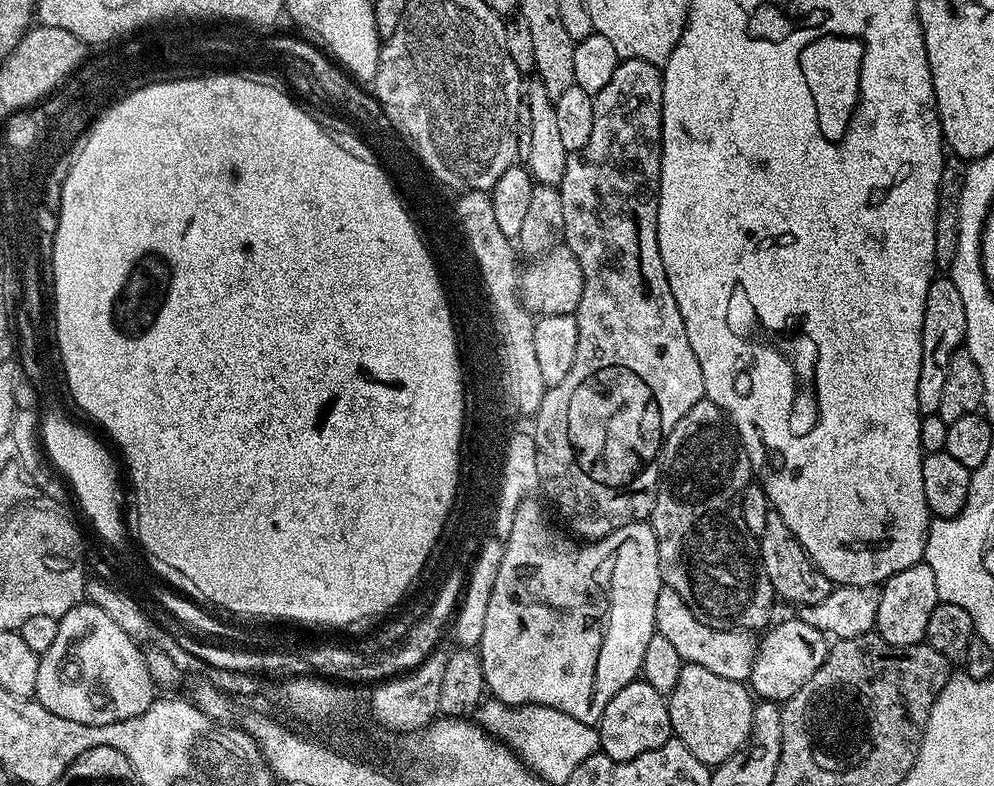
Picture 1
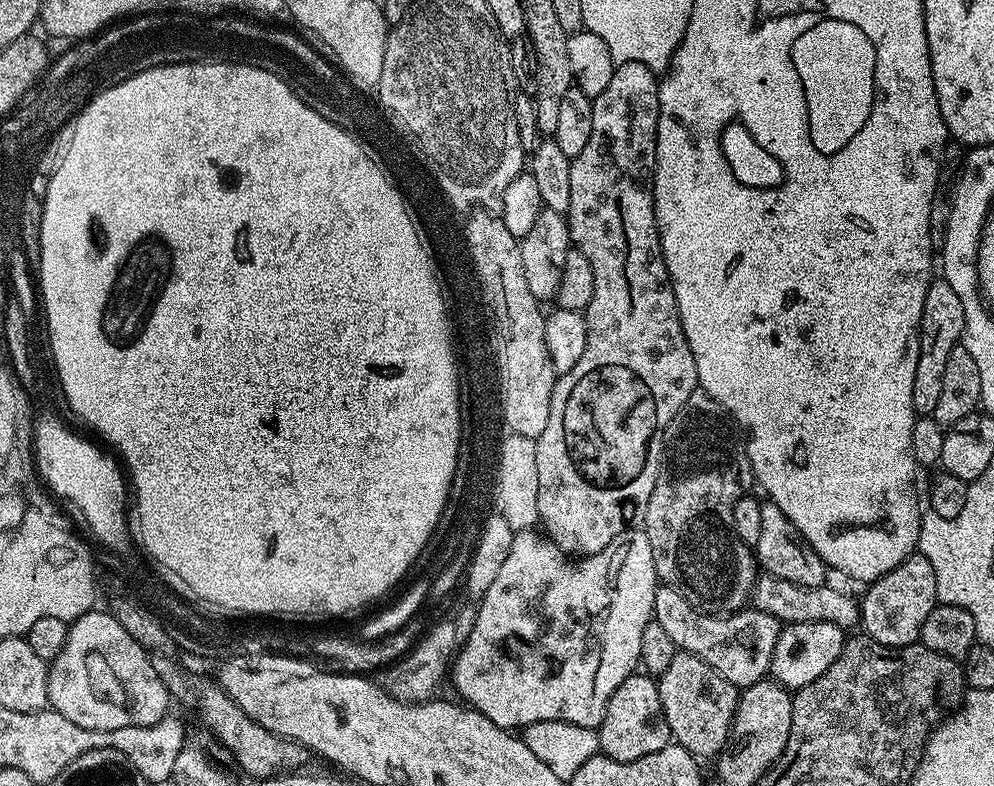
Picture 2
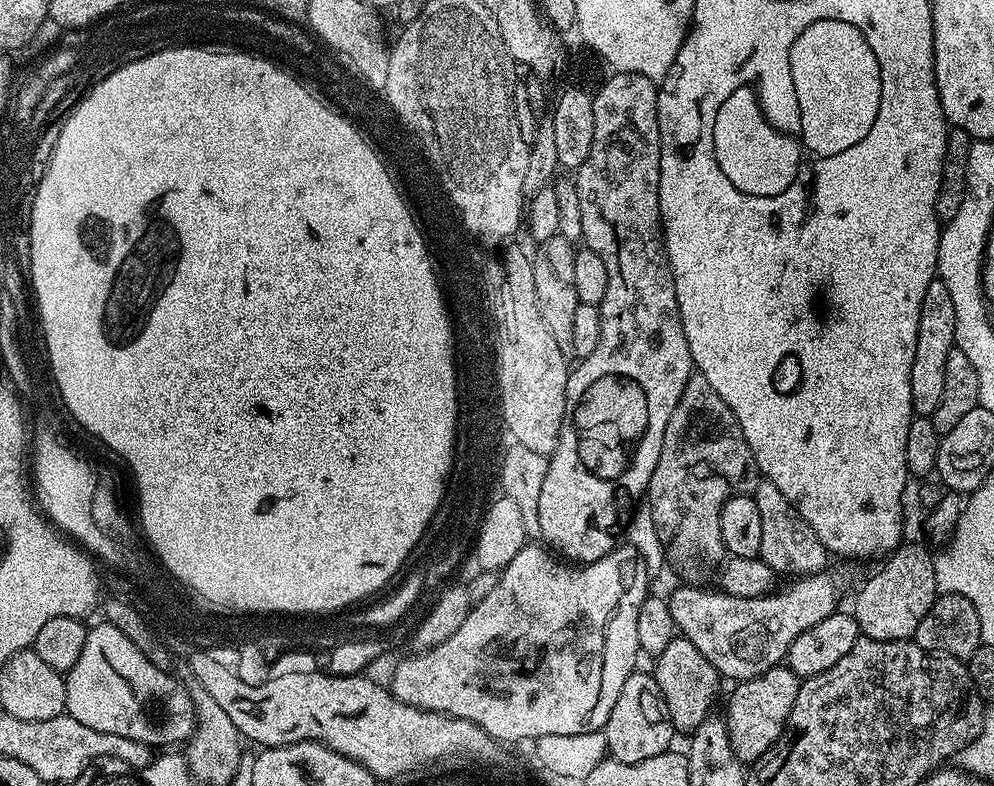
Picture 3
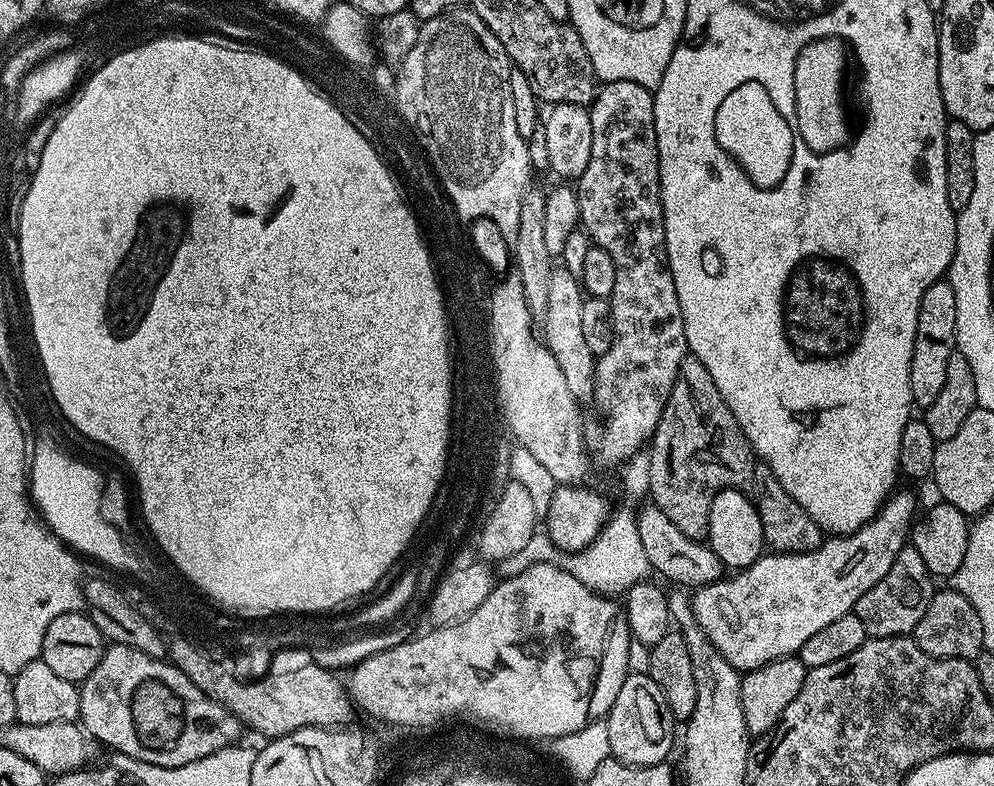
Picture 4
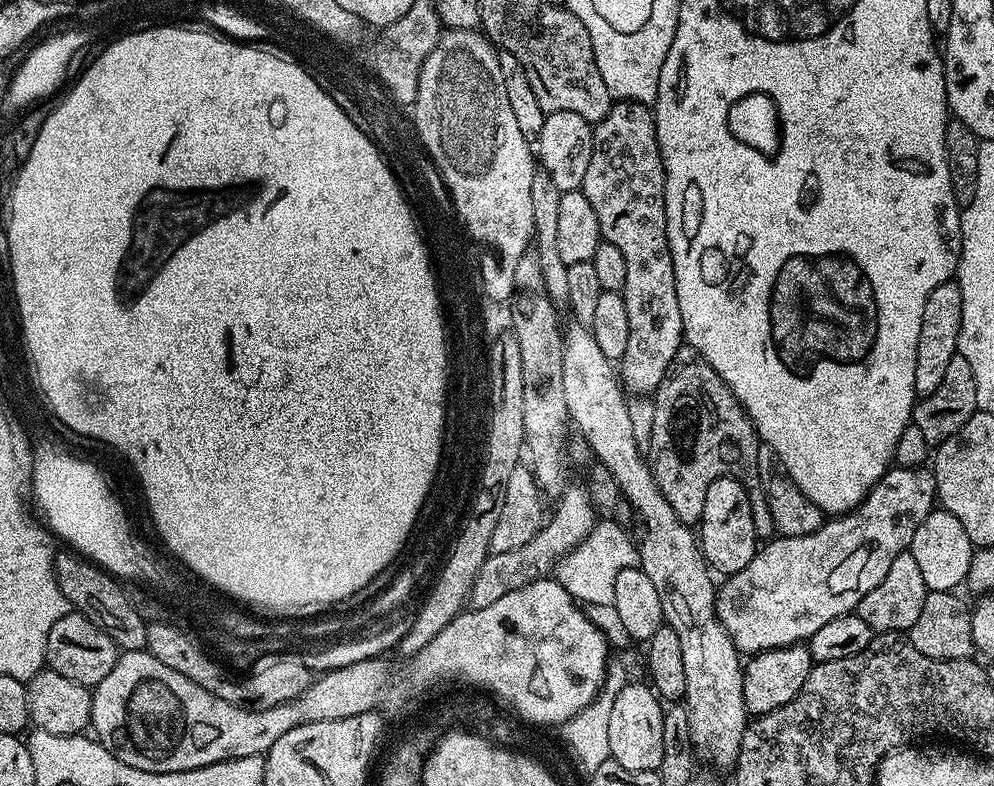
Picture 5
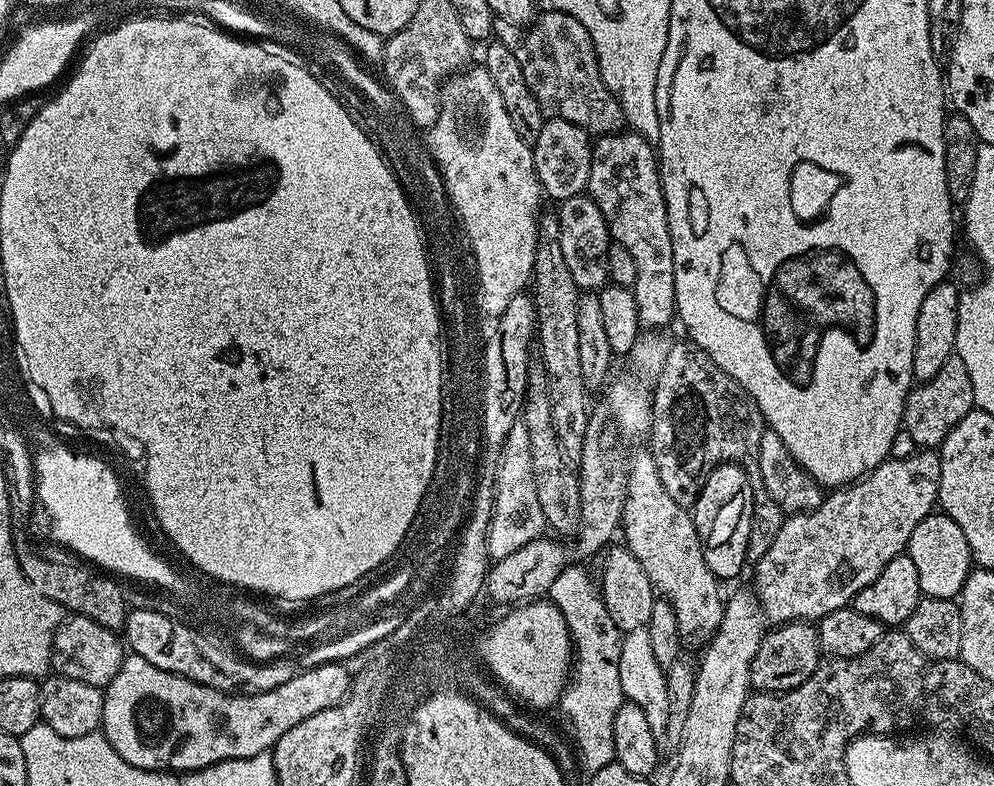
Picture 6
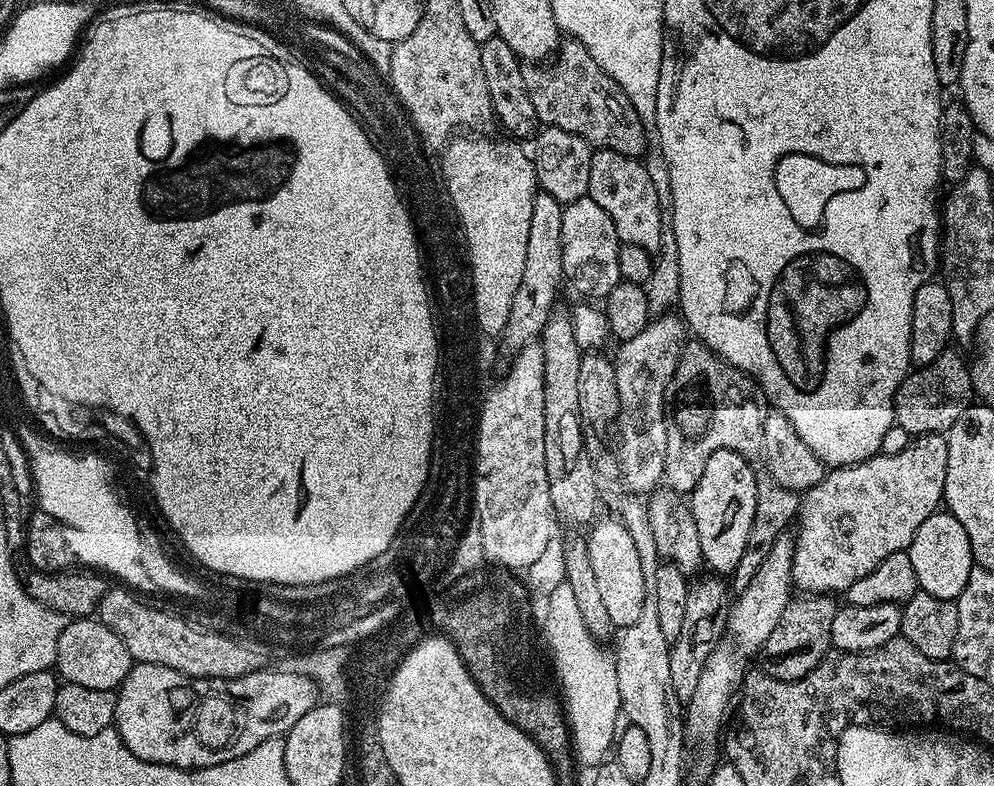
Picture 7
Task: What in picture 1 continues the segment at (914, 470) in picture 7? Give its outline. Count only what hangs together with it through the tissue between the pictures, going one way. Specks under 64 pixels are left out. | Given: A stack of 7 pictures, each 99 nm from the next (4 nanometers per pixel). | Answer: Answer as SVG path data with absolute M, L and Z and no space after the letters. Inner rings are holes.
M663 586L658 590L658 603L654 606L654 622L656 635L668 639L675 647L678 658L682 658L685 664L703 666L721 678L741 682L751 677L758 647L757 637L751 631L738 628L712 628L693 614L692 608L686 606L682 598L678 598L675 590Z

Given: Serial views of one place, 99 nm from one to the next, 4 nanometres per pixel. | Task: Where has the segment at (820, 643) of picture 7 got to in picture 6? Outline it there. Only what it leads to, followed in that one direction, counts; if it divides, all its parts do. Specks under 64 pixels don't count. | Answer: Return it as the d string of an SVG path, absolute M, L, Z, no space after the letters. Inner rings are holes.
M793 622L781 624L765 631L761 645L749 666L749 682L758 692L792 692L822 663L820 651L820 633L812 622Z

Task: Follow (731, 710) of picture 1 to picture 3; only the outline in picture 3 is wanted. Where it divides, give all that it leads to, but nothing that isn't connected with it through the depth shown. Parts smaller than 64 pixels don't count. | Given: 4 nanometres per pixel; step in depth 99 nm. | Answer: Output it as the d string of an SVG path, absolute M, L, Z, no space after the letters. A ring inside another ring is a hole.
M677 634L662 650L662 654L655 657L654 675L658 682L658 690L662 690L662 698L666 702L666 710L670 710L673 729L677 733L691 734L699 724L709 719L712 703L716 700L716 691L720 688L722 677L706 658L686 637Z

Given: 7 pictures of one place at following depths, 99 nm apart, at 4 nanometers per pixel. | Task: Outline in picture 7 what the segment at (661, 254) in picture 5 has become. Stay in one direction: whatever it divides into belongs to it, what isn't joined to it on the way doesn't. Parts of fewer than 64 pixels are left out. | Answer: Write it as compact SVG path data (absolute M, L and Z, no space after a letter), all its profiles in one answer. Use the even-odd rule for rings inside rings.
M605 148L595 149L590 162L587 195L610 214L621 244L642 246L642 250L653 254L658 252L662 231L658 193L654 191L654 182L650 182L650 174L646 174L646 166L637 157Z

